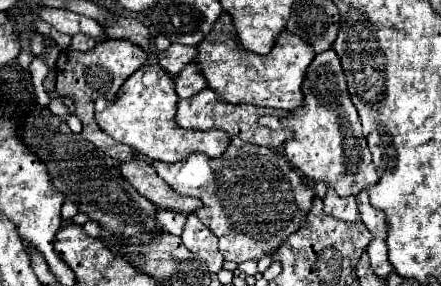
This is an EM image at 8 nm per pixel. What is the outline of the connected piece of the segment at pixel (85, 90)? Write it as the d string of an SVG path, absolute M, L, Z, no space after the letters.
M105 40L105 42L99 42L93 50L89 52L75 52L71 48L63 50L59 54L59 60L57 60L57 78L55 78L55 90L59 96L65 96L69 100L73 100L75 104L75 114L79 116L79 120L83 122L83 138L93 142L97 148L101 148L105 154L109 154L111 158L115 158L117 162L129 162L131 158L135 158L135 152L127 146L127 144L121 144L121 142L115 142L113 138L109 138L95 122L95 100L97 98L107 98L107 100L113 100L119 92L119 88L123 86L123 82L137 70L145 64L147 60L147 54L131 44L131 42L125 42L125 40Z

